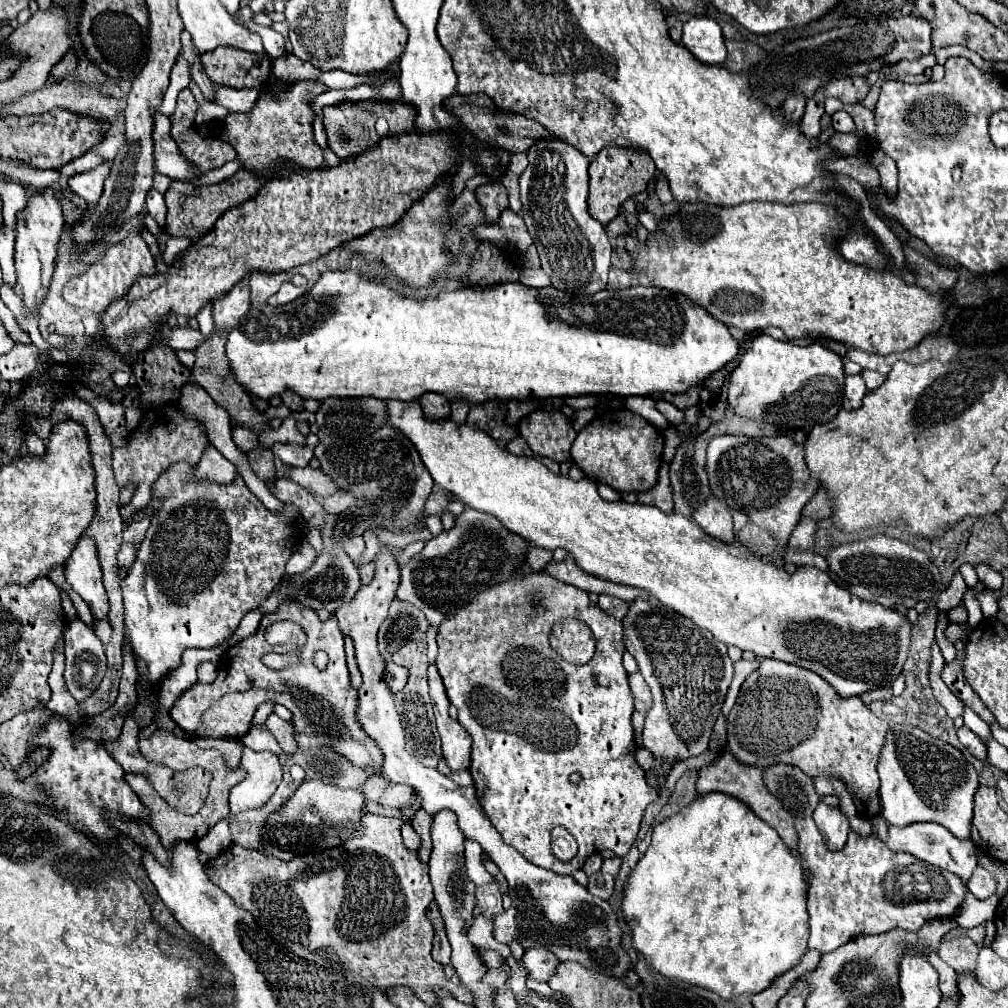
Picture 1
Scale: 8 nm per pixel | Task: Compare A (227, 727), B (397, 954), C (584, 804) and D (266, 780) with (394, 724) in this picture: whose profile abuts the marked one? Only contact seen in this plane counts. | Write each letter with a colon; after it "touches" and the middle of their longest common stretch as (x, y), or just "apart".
A: touches (364, 731)
B: touches (421, 799)
C: touches (509, 844)
D: apart

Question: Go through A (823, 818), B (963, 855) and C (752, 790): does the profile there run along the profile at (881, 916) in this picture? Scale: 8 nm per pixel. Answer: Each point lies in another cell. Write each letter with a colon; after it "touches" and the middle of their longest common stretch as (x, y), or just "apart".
A: touches (823, 838)
B: touches (926, 862)
C: touches (797, 837)

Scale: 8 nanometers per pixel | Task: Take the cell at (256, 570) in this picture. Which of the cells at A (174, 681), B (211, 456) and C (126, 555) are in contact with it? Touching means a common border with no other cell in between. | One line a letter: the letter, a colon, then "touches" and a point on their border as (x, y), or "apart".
A: touches (181, 656)
B: touches (211, 480)
C: touches (134, 559)

